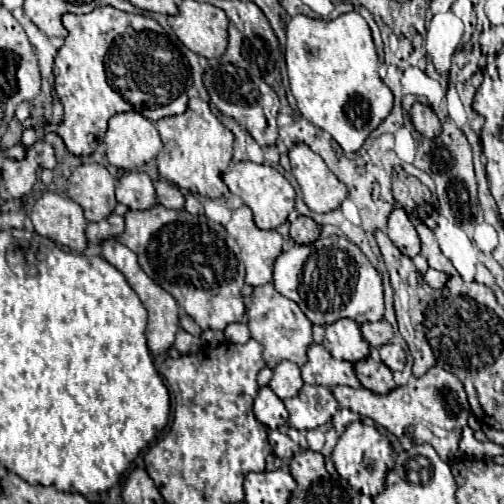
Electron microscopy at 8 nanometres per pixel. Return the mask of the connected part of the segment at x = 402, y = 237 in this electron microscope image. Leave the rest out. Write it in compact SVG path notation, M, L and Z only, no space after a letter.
M396 207L388 219L388 237L400 249L402 255L414 259L420 253L420 239L402 207Z

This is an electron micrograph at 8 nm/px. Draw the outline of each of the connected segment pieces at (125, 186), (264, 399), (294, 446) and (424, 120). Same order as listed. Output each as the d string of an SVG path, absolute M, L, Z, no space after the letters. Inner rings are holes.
M126 173L116 183L116 199L130 209L150 209L156 203L152 179L146 173Z
M262 387L258 391L254 399L254 415L268 429L278 429L288 421L288 411L282 399L270 387Z
M270 431L268 441L270 441L274 453L284 461L288 461L300 449L298 443L294 443L286 433L280 433L280 431Z
M414 103L410 109L410 119L412 119L414 129L428 139L432 139L440 133L440 119L436 117L436 113L428 105Z

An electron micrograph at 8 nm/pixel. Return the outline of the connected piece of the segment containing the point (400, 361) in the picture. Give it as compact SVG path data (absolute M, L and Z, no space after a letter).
M386 343L380 347L380 359L392 369L392 371L402 371L406 363L406 353L398 343Z

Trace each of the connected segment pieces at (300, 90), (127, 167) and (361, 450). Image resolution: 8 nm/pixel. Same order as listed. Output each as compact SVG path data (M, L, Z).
M354 11L332 21L296 15L286 25L286 65L300 115L330 133L346 153L358 151L392 109L392 93L378 77L370 29Z
M136 111L114 115L108 121L104 143L108 161L124 171L132 171L154 159L162 145L156 125Z
M354 421L338 439L338 445L332 451L332 461L340 477L344 477L352 489L366 493L366 495L378 495L384 489L384 477L394 467L392 459L392 445L386 439L384 433L380 433L374 425L366 425L362 421Z

